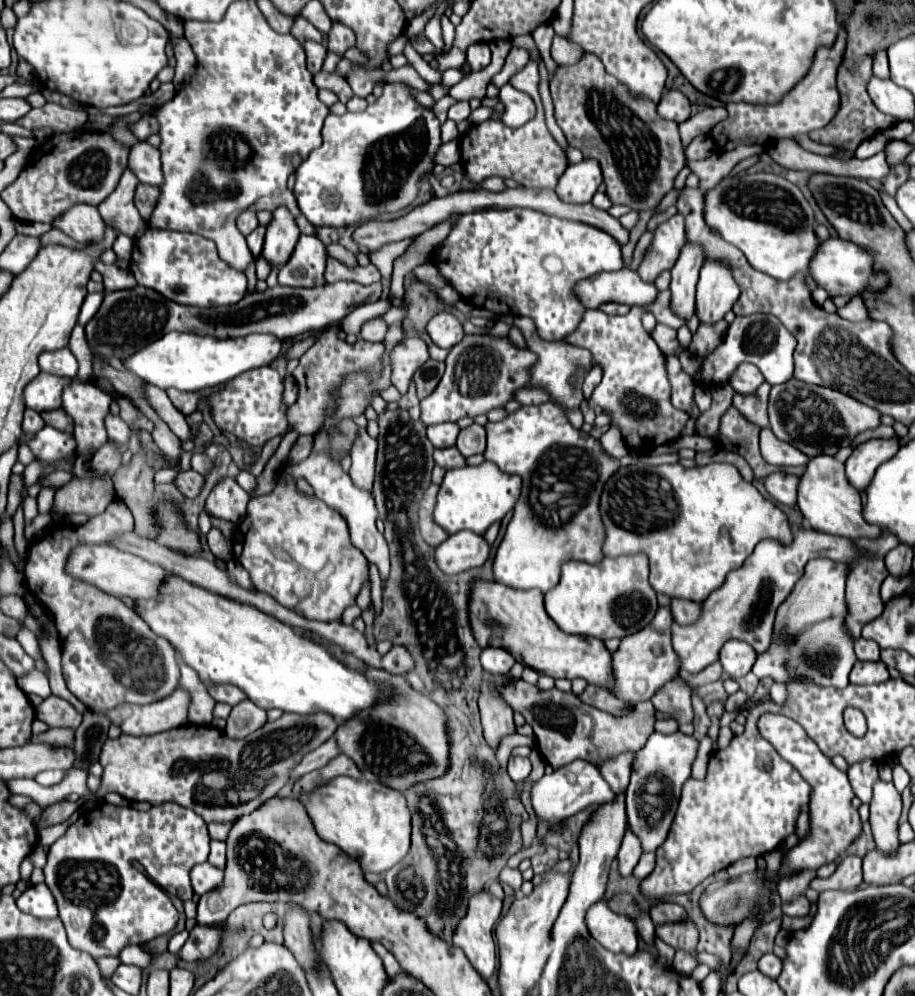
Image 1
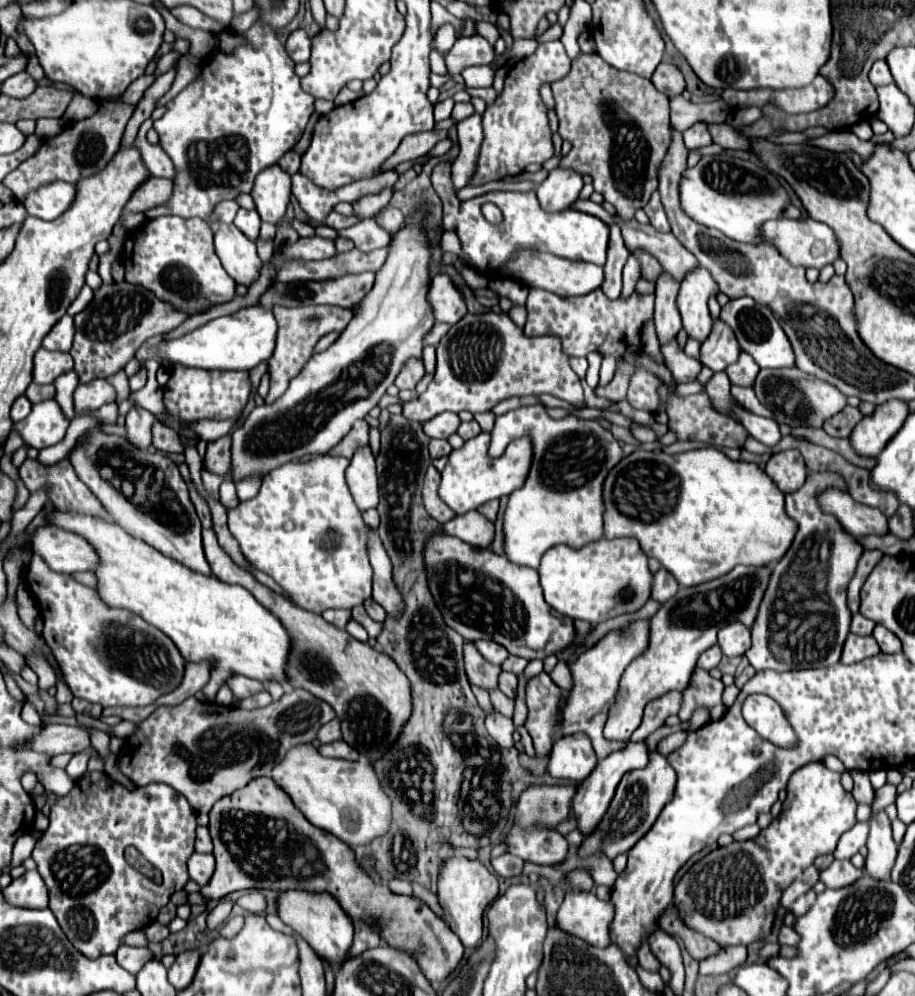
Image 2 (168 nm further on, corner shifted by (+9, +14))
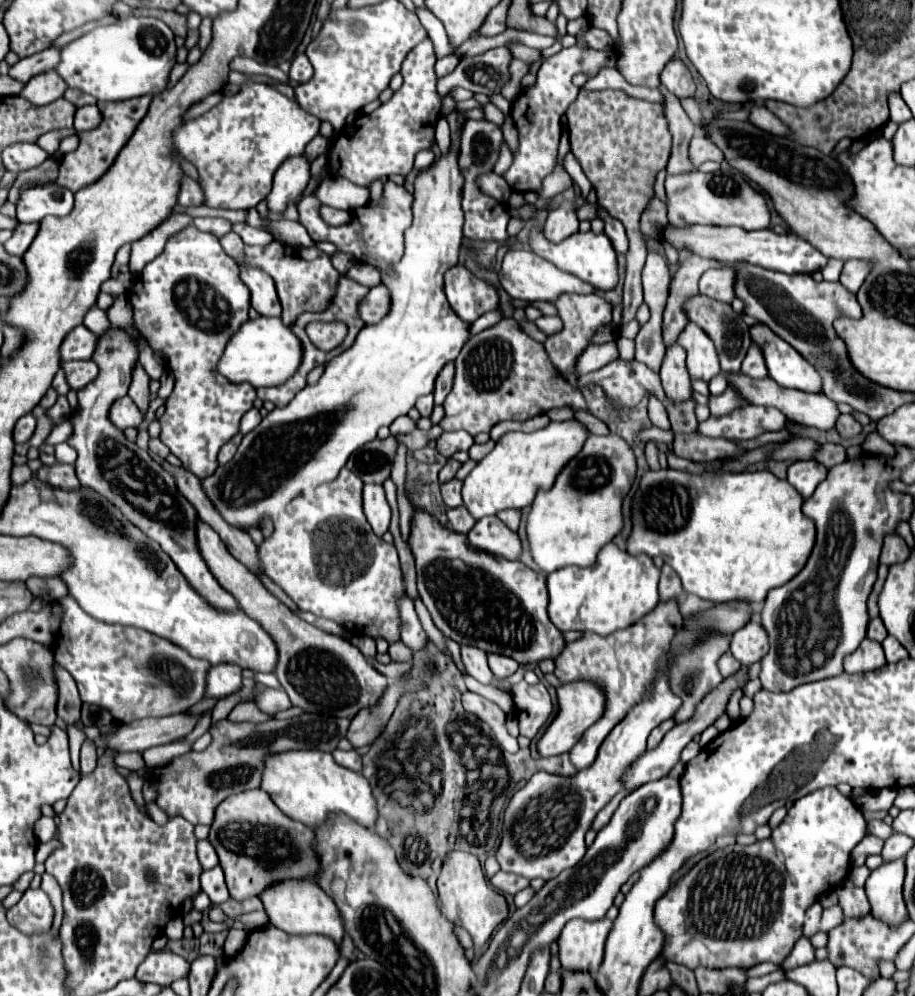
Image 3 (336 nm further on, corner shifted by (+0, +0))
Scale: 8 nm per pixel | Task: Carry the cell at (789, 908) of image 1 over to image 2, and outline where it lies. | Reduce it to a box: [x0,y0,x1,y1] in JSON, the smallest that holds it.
[793,890,817,916]

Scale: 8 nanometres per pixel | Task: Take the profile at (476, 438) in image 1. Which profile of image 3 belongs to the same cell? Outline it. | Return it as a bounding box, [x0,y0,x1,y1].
[468,440,494,462]

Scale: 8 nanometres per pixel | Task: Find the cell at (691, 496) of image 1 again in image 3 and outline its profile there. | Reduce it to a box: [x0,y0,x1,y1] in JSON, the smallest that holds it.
[626,470,816,602]

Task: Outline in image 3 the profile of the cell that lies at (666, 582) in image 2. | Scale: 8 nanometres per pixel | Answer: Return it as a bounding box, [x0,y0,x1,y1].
[660,564,684,602]

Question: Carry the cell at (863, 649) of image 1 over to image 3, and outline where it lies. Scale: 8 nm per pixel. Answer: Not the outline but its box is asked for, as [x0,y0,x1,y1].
[866,618,888,642]

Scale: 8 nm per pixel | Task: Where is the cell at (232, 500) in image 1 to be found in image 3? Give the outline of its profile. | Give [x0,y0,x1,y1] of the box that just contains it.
[218,434,242,464]

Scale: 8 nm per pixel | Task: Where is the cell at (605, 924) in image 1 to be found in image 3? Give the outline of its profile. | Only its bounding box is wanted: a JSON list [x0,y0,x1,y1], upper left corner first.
[560,920,614,974]

